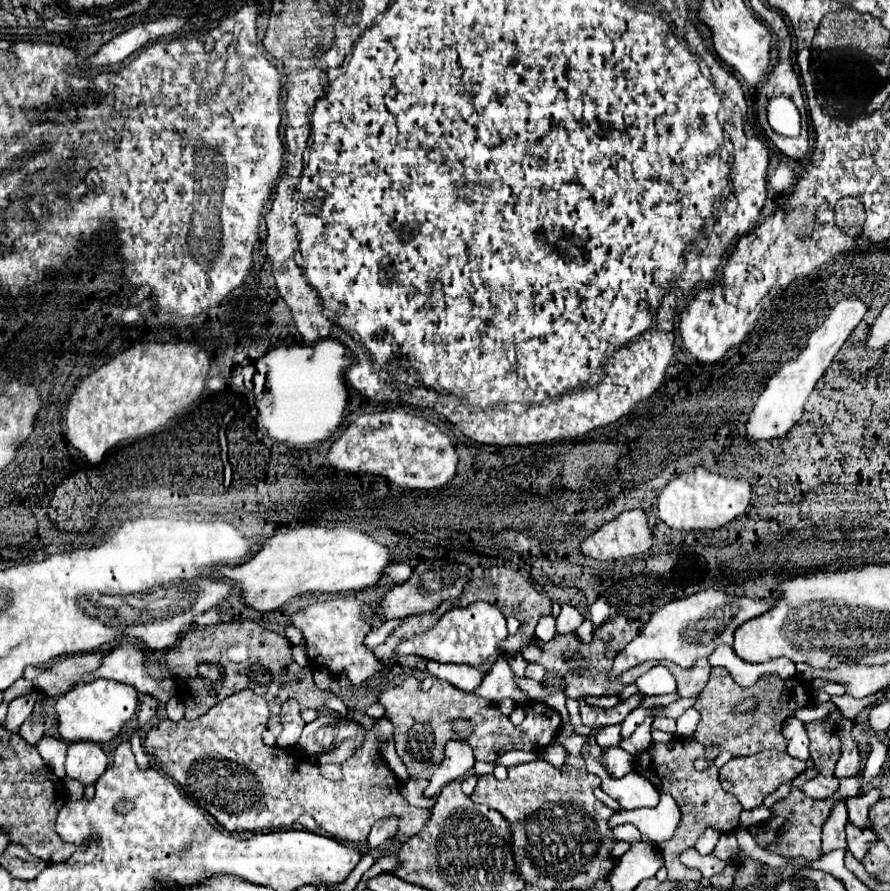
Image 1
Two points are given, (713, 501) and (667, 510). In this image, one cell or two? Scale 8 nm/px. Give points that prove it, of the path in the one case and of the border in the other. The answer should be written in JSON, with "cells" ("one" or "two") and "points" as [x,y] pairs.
{"cells":"one","points":[[692,513]]}

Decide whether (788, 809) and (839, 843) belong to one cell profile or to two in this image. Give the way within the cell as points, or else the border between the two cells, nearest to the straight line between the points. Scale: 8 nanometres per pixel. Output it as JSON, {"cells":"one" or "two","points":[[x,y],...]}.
{"cells":"two","points":[[821,856],[822,827],[824,826],[824,823],[828,820],[828,817],[830,816],[832,809],[839,802],[846,800]]}

